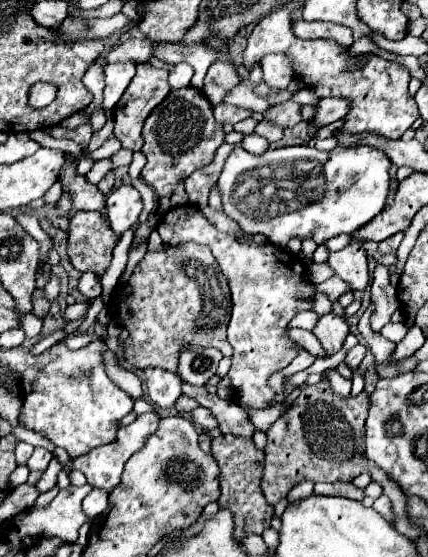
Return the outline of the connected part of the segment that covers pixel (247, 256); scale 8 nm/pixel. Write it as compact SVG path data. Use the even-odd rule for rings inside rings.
M193 204L171 208L161 216L157 230L165 244L197 242L211 248L221 272L229 280L231 291L232 311L227 328L227 340L233 346L233 364L229 370L231 386L235 388L241 406L265 408L275 396L275 392L267 386L269 376L289 366L297 354L297 348L301 348L287 336L289 320L297 312L311 308L309 300L313 290L325 292L331 302L335 302L343 292L349 292L351 288L339 276L333 276L319 286L311 284L307 278L307 268L295 254L269 242L241 242L233 232L219 232Z

